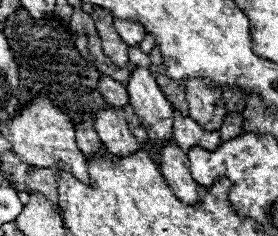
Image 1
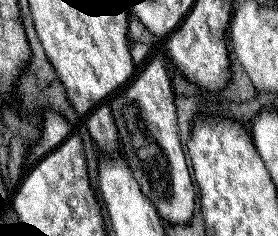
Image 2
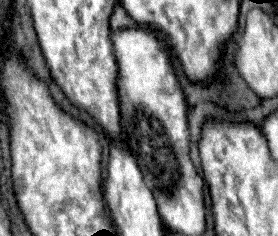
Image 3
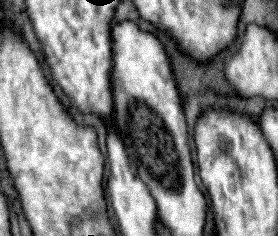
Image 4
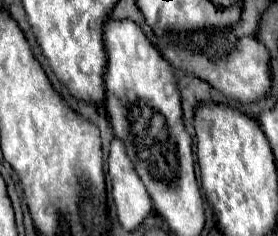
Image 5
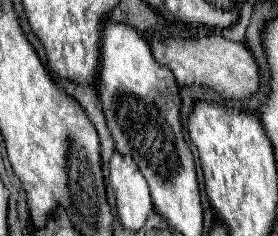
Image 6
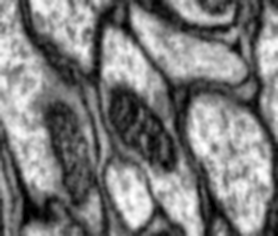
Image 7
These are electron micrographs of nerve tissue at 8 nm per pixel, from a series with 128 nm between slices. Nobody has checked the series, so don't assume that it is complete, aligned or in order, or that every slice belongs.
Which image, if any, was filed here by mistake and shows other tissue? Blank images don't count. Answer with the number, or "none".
1

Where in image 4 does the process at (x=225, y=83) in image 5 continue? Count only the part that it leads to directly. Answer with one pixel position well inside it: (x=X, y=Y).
(x=257, y=72)

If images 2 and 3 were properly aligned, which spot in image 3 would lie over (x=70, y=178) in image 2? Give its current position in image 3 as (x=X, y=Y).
(x=83, y=185)

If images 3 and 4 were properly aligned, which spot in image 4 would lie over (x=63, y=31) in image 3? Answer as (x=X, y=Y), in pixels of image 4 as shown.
(x=65, y=31)

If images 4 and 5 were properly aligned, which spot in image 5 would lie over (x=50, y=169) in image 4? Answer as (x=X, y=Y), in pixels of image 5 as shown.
(x=51, y=168)

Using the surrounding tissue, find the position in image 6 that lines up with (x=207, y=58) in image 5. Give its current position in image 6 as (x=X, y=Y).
(x=207, y=58)

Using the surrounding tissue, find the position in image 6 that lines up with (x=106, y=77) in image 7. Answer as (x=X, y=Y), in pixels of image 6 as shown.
(x=105, y=75)

